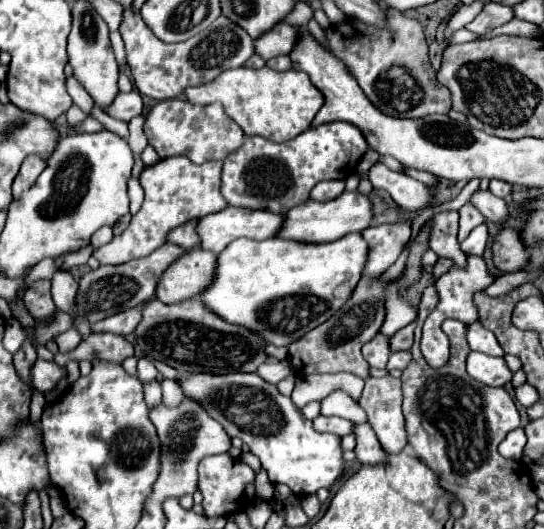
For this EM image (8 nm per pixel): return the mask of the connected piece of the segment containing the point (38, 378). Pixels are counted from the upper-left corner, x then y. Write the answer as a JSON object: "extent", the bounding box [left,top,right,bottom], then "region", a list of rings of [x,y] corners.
{"extent":[33,360,67,392],"region":[[[37,360],[33,366],[33,384],[39,392],[53,390],[59,384],[59,380],[63,380],[65,376],[67,376],[67,370],[63,366],[57,366],[55,362]]]}

